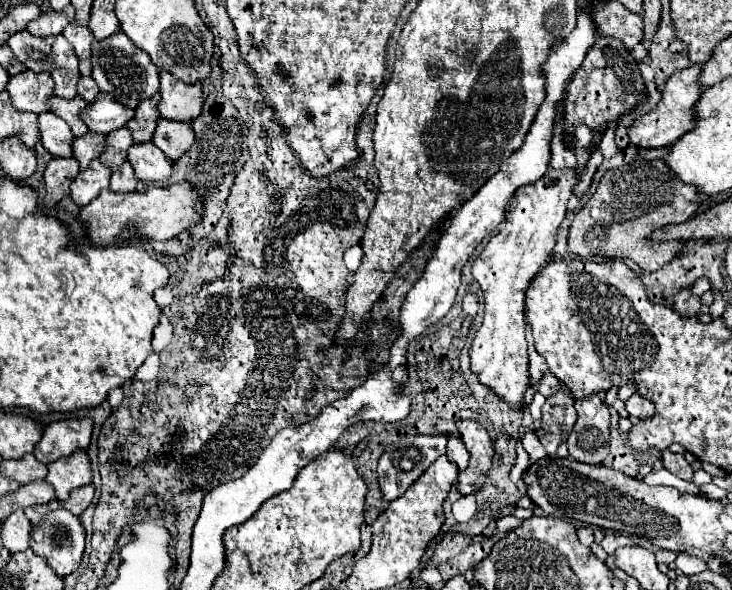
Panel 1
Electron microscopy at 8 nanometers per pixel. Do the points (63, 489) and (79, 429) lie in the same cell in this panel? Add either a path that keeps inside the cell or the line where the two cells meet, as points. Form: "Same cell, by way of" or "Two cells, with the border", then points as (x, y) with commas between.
Two cells, with the border (47, 465), (51, 464), (52, 462), (55, 462), (56, 460), (59, 460), (60, 458), (63, 458), (64, 456), (71, 456), (75, 451), (86, 449)

